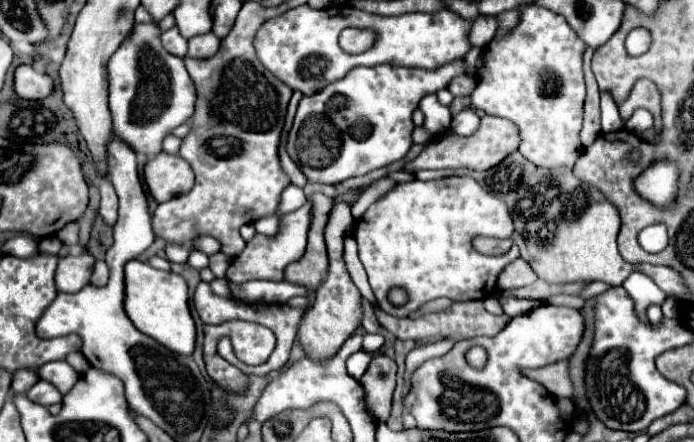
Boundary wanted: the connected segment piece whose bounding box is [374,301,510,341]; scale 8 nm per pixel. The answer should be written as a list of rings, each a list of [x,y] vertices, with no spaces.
[[[458,301],[454,303],[450,309],[446,311],[440,311],[440,313],[430,313],[430,315],[424,315],[424,317],[418,317],[418,319],[398,319],[398,317],[392,317],[392,315],[386,315],[382,309],[374,307],[374,315],[378,319],[378,323],[388,329],[392,335],[396,335],[398,339],[428,339],[428,337],[436,337],[436,339],[444,339],[444,337],[450,337],[450,339],[470,339],[470,337],[478,337],[478,335],[486,335],[486,337],[492,337],[496,333],[500,333],[510,317],[508,315],[490,315],[482,301]]]

